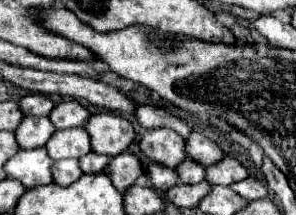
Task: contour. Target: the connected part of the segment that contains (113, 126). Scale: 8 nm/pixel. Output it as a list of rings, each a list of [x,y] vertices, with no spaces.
[[[115,114],[89,116],[85,130],[91,138],[91,150],[105,156],[117,156],[125,152],[135,136],[133,126]]]

